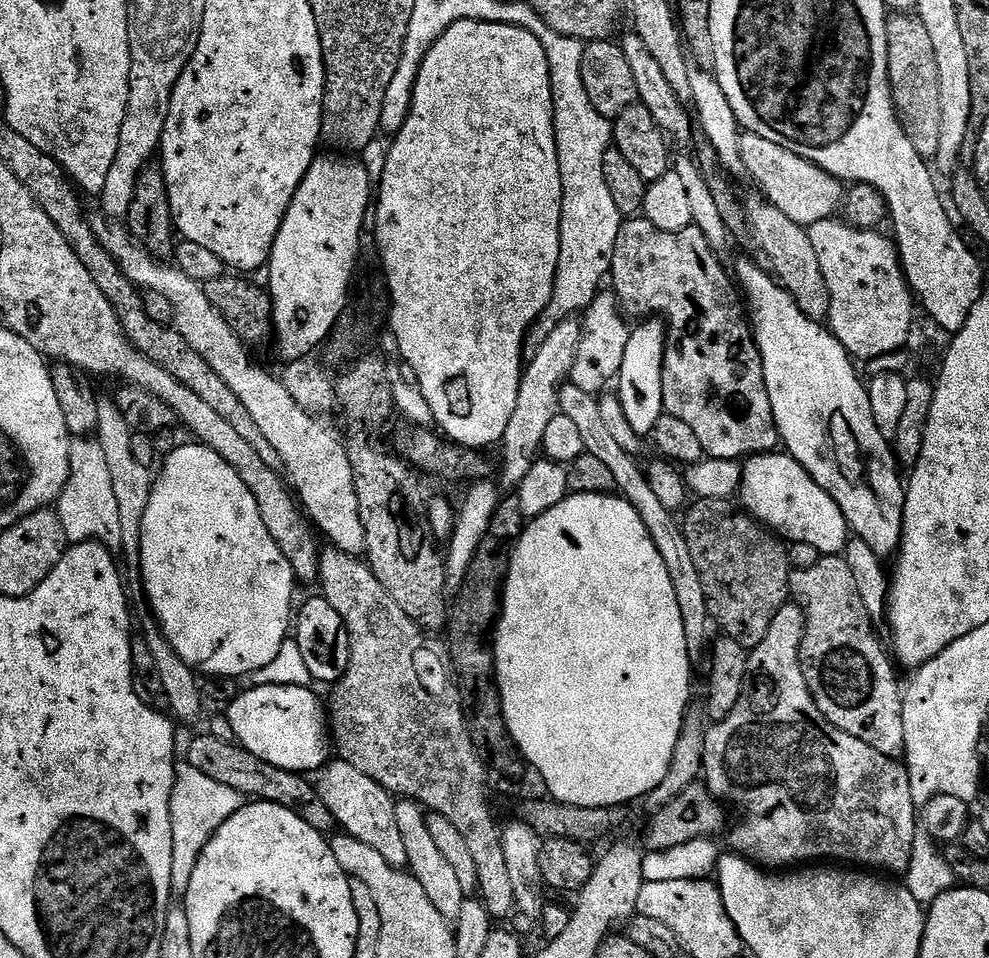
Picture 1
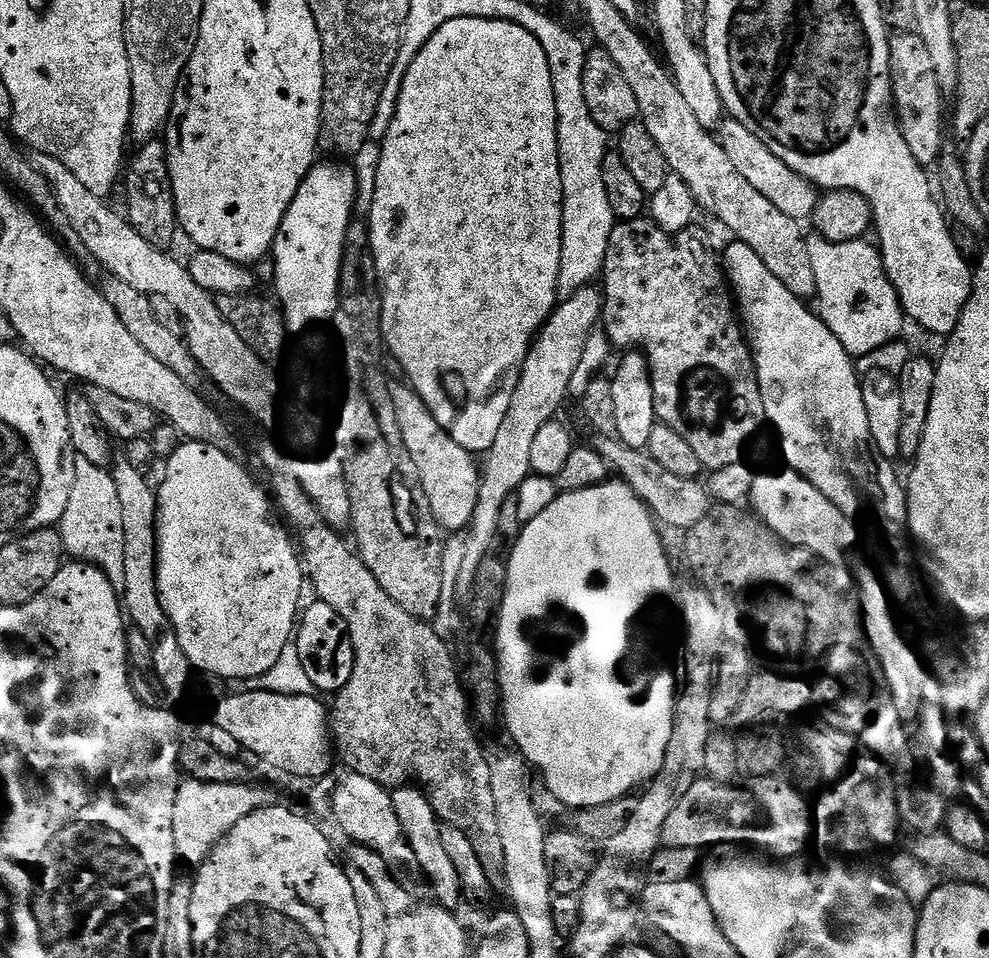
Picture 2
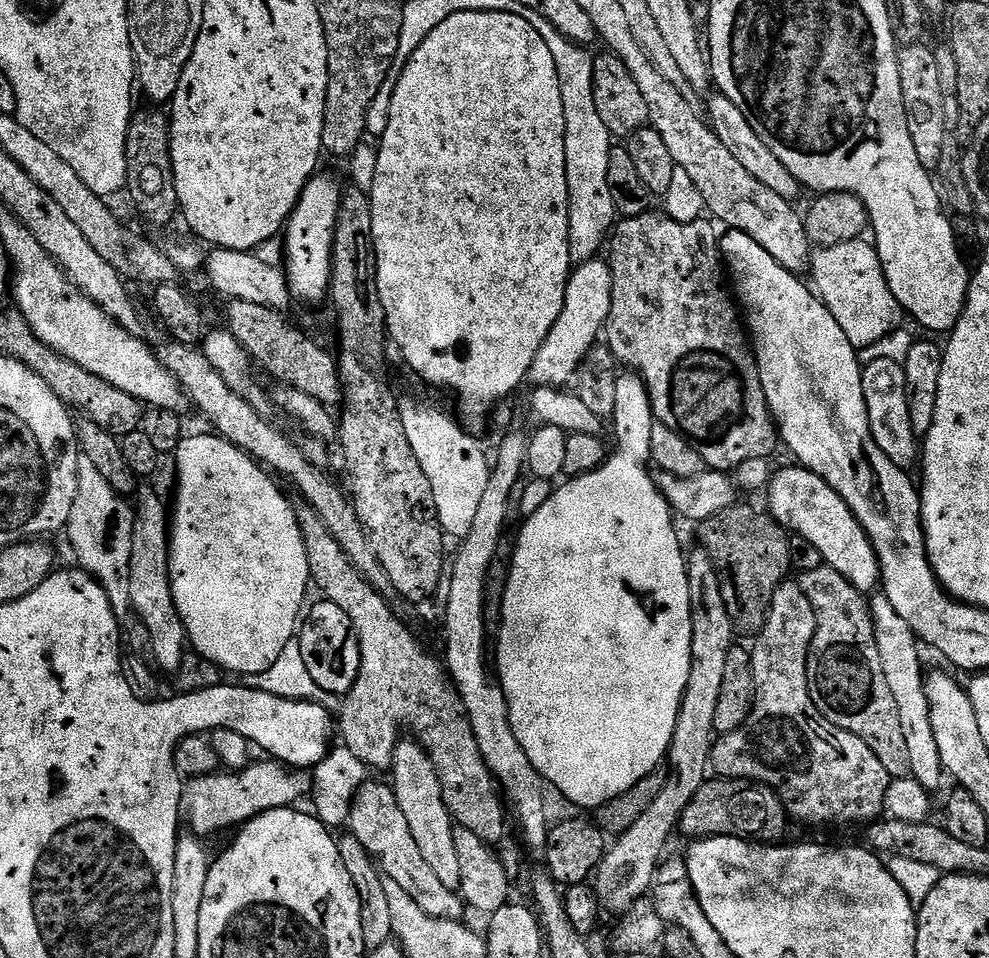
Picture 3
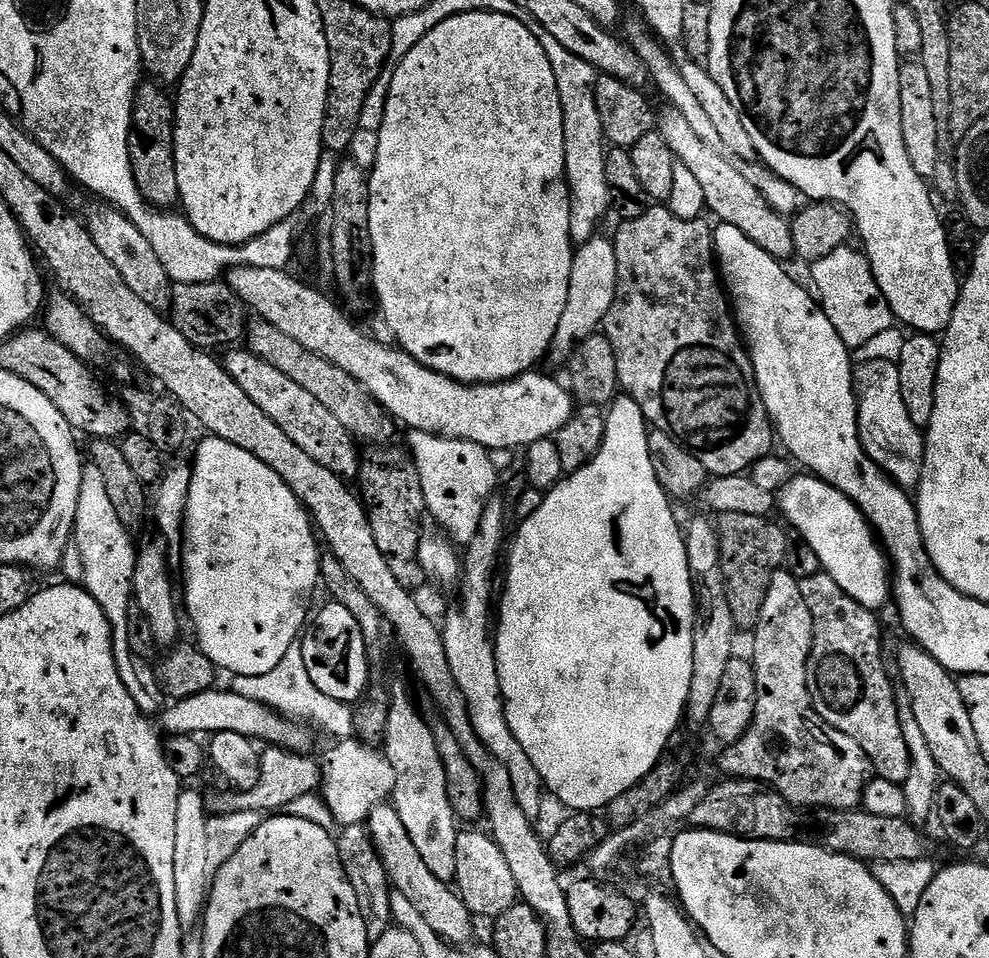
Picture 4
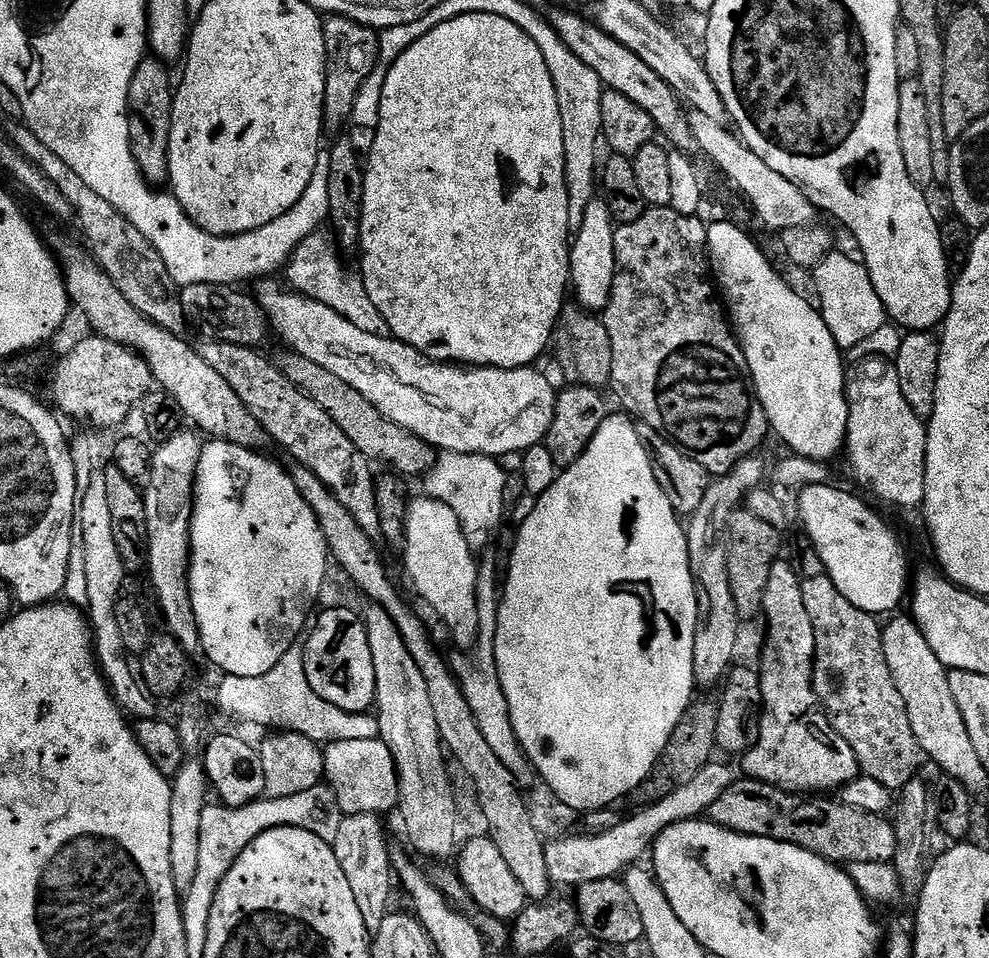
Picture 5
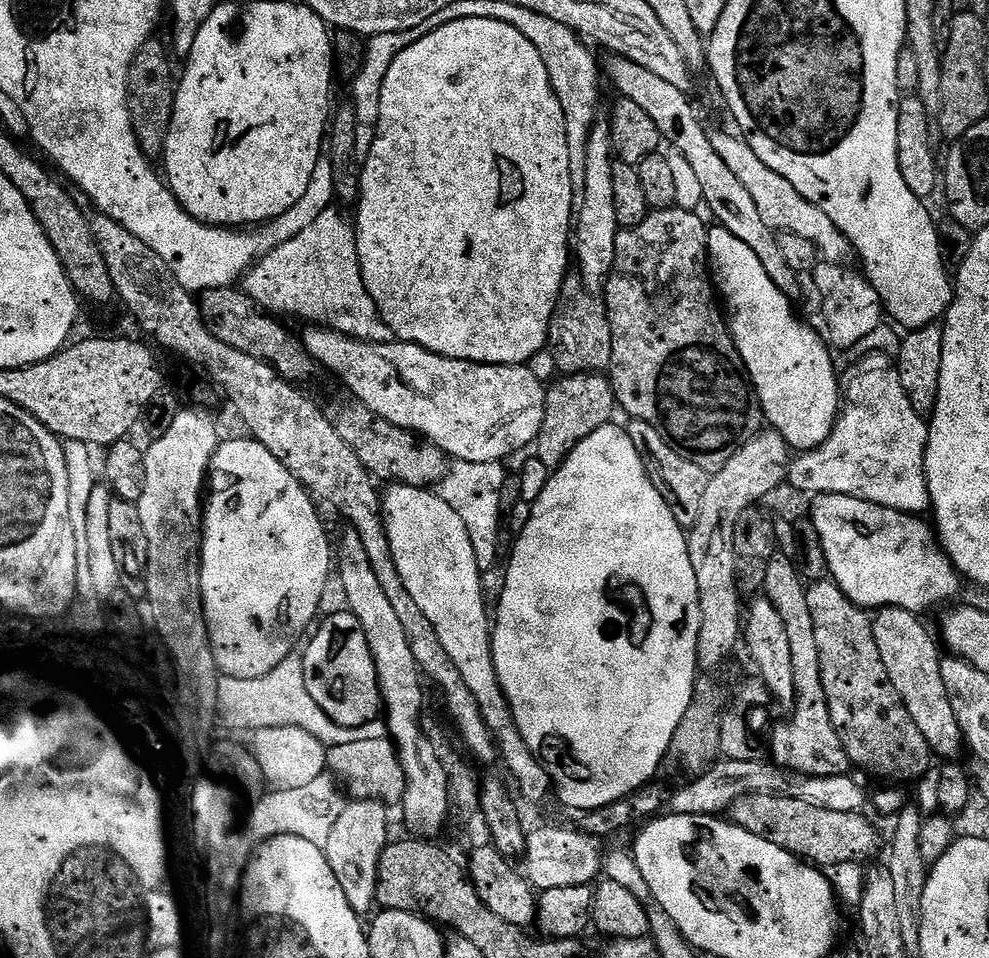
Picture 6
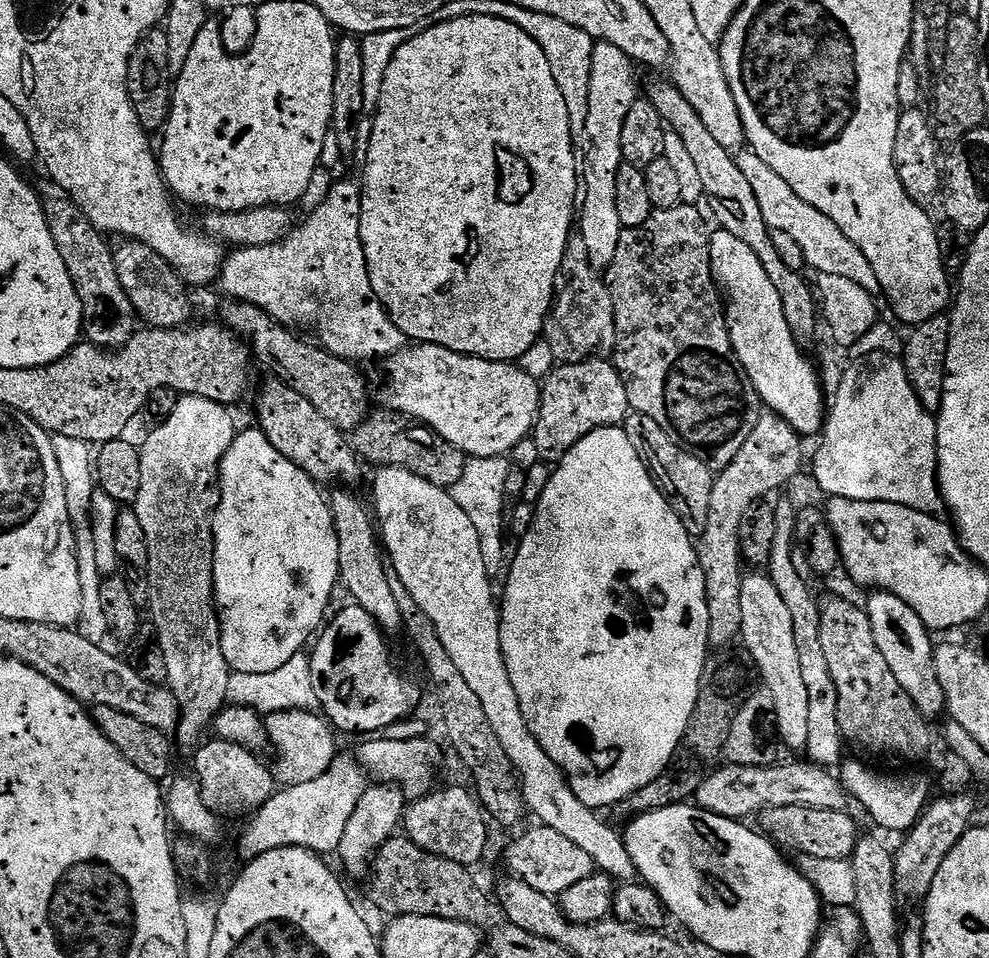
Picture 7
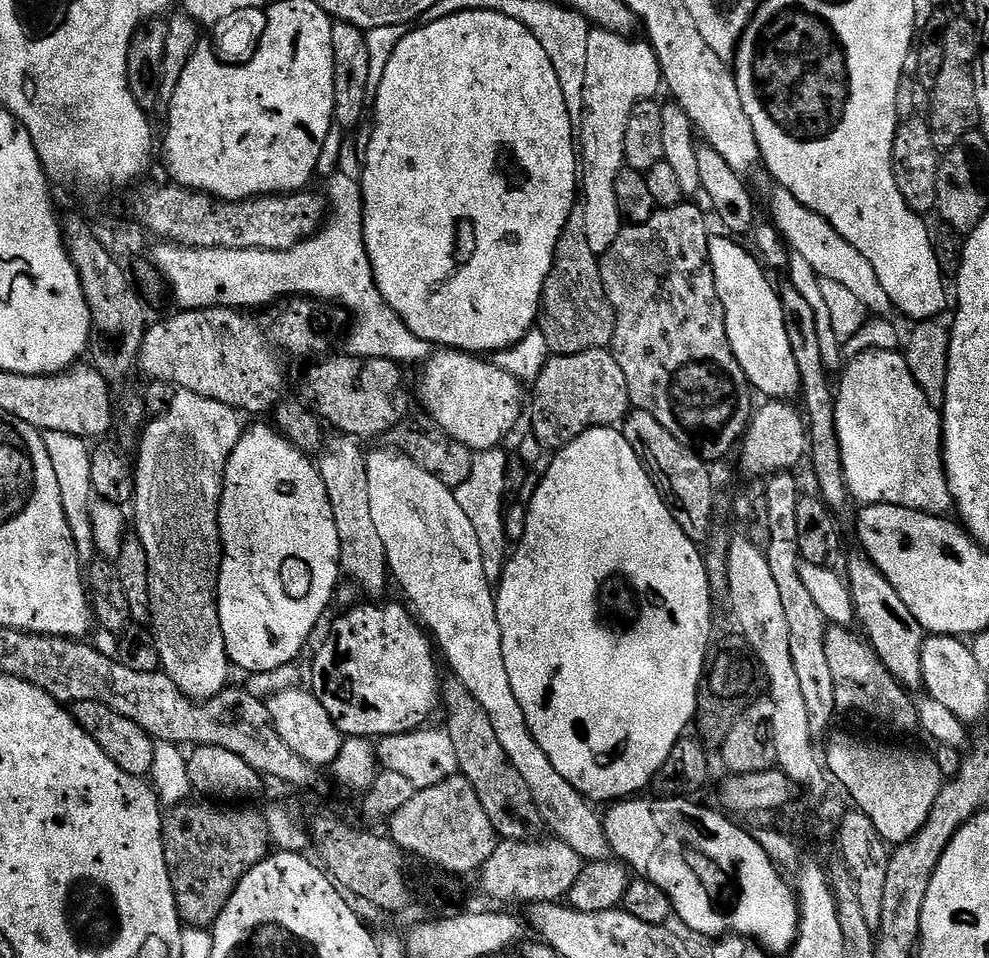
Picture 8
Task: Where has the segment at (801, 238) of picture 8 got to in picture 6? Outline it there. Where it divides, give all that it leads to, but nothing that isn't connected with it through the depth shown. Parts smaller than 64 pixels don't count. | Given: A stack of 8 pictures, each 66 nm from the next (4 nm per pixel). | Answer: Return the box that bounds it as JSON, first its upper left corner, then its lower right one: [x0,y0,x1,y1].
[708,130,853,265]

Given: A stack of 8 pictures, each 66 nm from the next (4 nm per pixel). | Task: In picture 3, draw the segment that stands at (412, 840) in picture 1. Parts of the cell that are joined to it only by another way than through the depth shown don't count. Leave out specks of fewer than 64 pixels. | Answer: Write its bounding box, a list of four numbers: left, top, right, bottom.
[390,738,462,892]

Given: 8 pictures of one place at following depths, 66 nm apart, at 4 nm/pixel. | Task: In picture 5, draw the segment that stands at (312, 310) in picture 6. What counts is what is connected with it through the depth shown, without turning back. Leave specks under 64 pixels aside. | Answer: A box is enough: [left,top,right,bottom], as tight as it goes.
[286,230,388,336]

